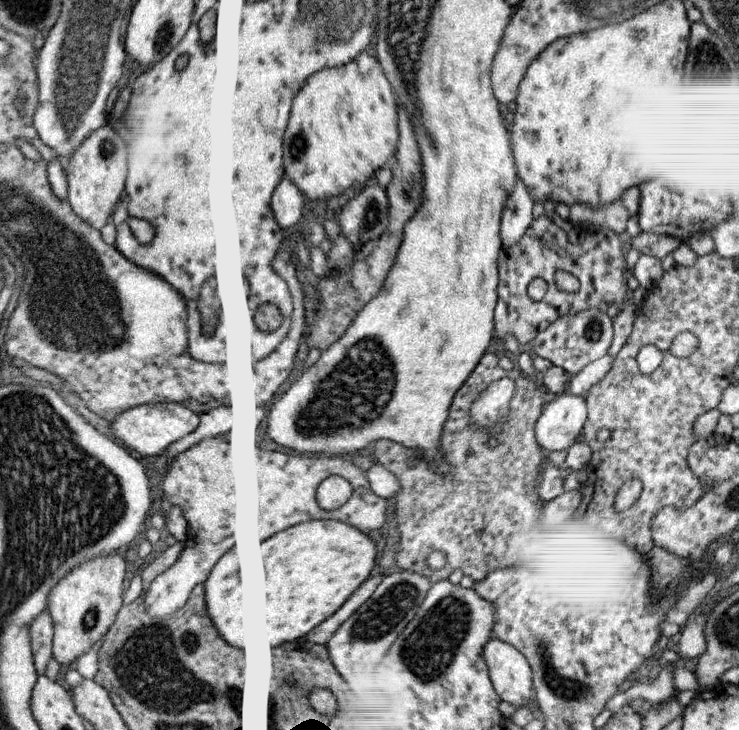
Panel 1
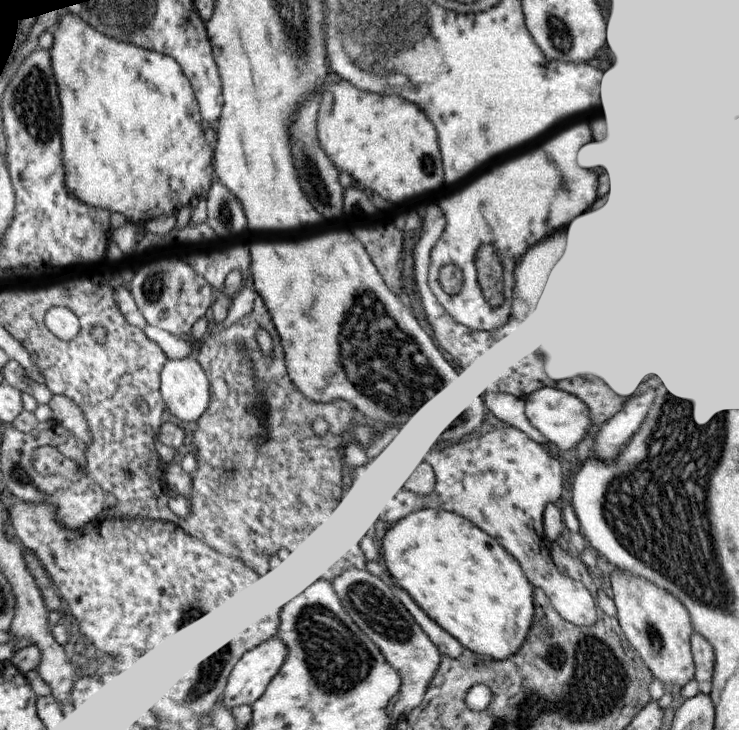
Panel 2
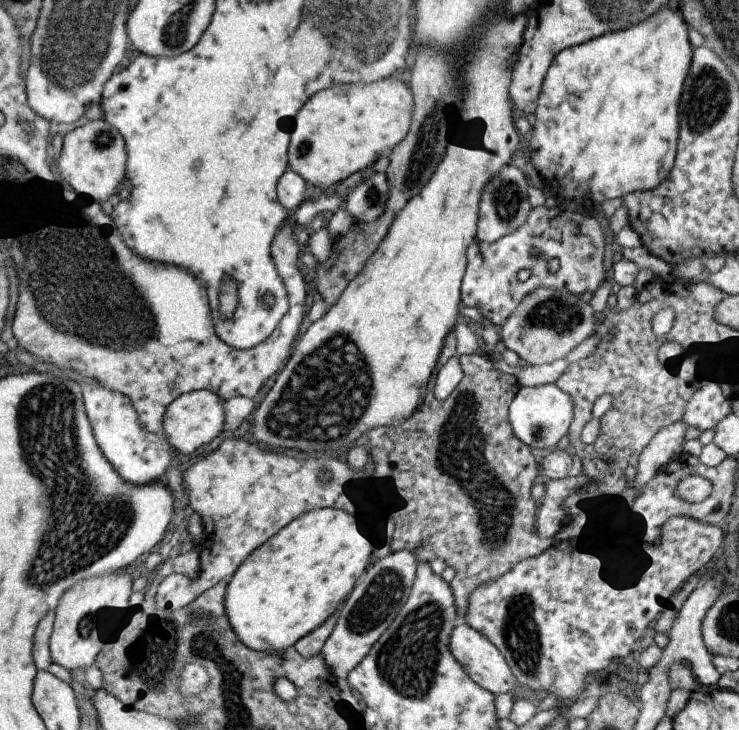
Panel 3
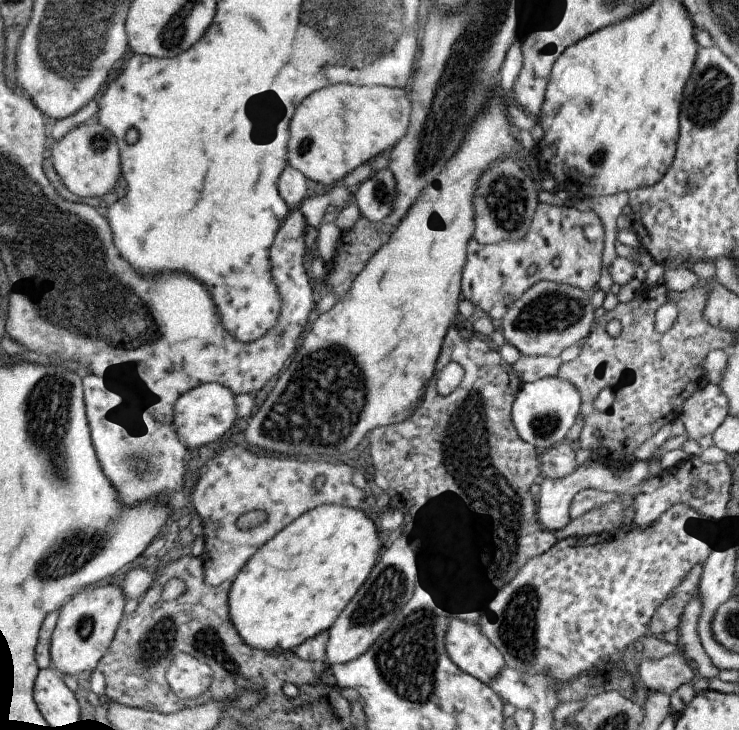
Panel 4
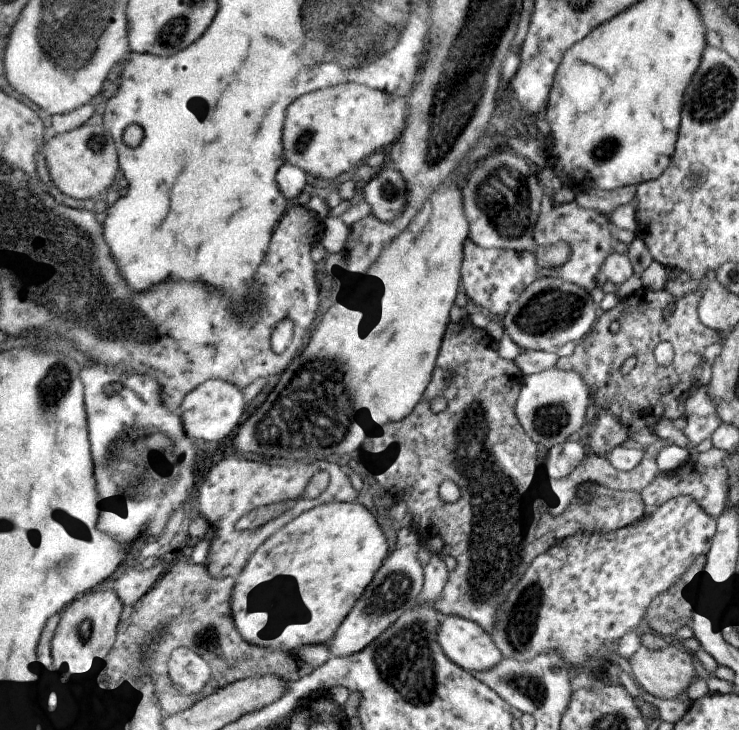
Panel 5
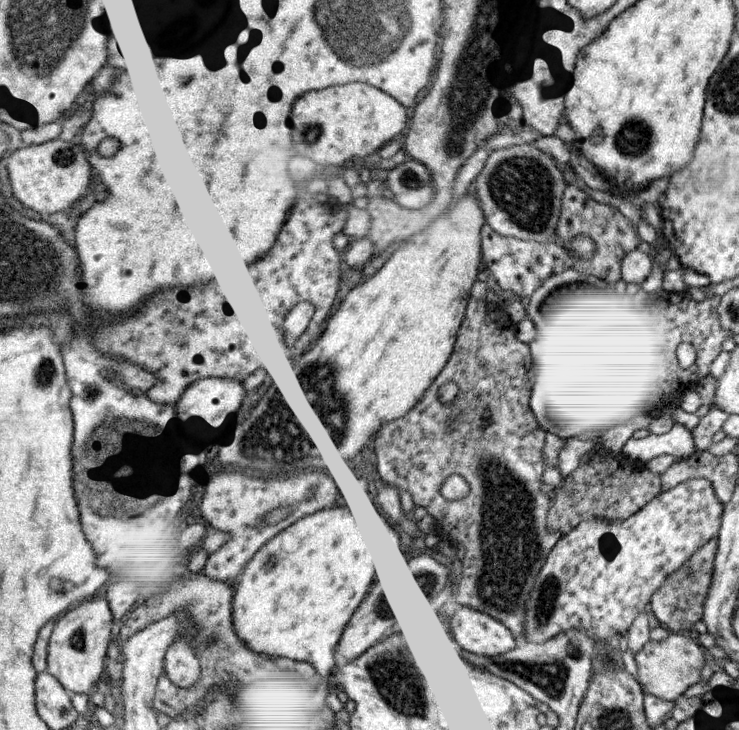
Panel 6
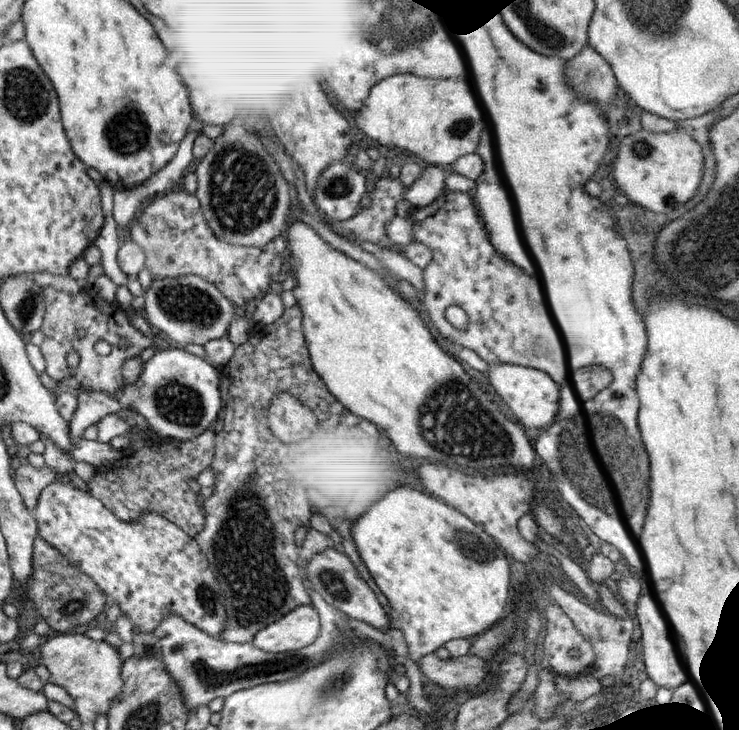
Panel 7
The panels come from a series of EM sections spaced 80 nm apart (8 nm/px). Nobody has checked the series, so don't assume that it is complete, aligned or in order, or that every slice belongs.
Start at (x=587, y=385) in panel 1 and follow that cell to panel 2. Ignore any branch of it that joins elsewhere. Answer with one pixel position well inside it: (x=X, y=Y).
(x=176, y=348)

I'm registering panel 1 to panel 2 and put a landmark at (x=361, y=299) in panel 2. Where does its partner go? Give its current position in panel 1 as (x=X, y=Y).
(x=372, y=351)

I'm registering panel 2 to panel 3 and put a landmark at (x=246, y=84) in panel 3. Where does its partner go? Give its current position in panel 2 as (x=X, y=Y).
(x=487, y=92)

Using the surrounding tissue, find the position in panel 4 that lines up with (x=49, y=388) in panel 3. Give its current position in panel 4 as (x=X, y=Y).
(x=49, y=388)

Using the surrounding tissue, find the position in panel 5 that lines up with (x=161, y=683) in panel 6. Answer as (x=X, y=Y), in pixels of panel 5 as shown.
(x=165, y=676)

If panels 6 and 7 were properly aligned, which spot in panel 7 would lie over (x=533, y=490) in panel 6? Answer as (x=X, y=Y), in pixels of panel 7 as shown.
(x=220, y=493)

